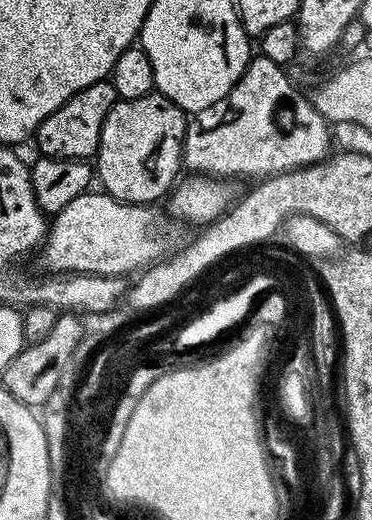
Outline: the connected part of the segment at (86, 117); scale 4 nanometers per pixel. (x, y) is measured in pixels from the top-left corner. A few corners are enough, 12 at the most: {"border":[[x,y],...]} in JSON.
{"border":[[109,79],[80,90],[36,133],[43,156],[89,161],[118,99]]}

